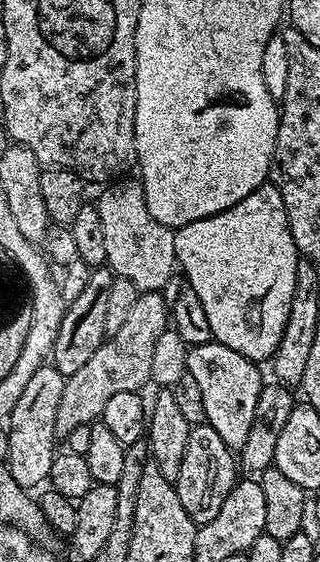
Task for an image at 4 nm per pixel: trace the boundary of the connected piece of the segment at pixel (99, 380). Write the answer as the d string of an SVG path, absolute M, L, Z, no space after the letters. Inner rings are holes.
M161 292L138 293L135 304L131 308L127 321L119 332L108 335L105 343L75 372L66 378L63 388L63 400L59 400L59 408L55 412L55 428L58 435L68 436L75 428L88 426L100 419L103 407L115 392L140 391L144 382L151 379L151 359L155 353L155 340L170 325L171 306Z

